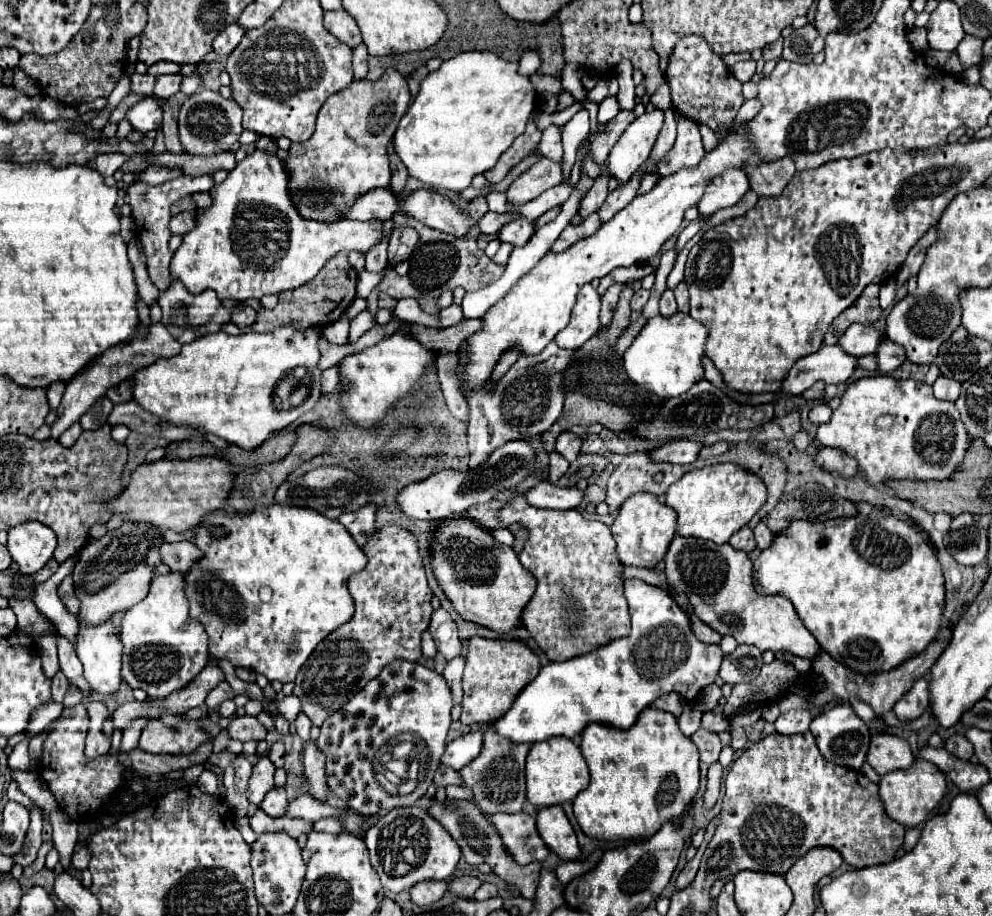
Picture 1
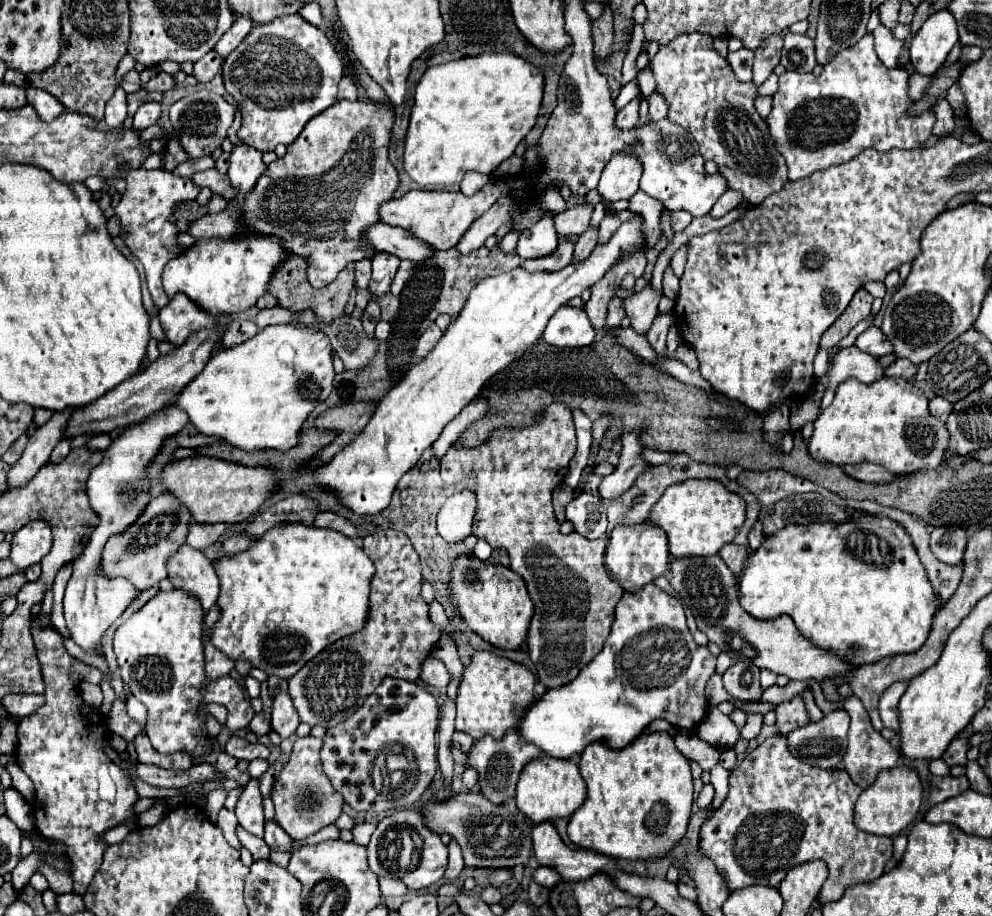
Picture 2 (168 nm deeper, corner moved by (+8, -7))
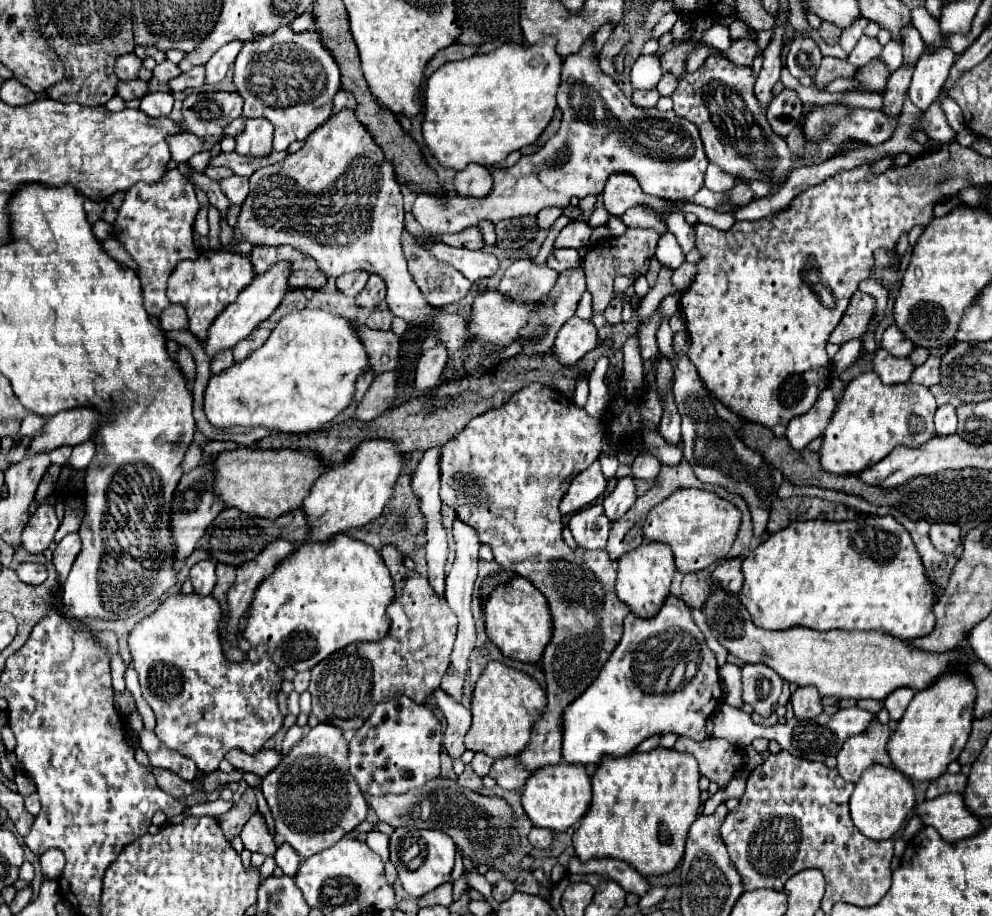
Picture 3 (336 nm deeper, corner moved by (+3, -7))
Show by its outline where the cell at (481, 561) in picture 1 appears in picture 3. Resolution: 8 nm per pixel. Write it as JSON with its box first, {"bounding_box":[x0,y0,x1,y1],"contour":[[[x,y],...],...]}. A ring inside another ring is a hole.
{"bounding_box":[483,576,553,664],"contour":[[[519,576],[509,584],[497,586],[483,604],[483,618],[487,636],[503,652],[503,656],[527,664],[537,664],[543,658],[545,644],[553,634],[553,618],[549,614],[547,598],[529,580]]]}

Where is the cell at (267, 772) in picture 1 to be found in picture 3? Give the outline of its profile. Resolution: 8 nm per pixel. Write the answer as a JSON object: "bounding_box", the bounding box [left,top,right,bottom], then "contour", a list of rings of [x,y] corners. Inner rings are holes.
{"bounding_box":[241,812,275,856],"contour":[[[257,812],[241,830],[241,842],[249,852],[261,852],[265,856],[275,856],[275,842],[267,830],[263,816]]]}

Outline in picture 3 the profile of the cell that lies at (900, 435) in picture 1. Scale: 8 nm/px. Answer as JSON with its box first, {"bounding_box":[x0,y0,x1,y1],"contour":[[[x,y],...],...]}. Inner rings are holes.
{"bounding_box":[819,372,937,476],"contour":[[[875,372],[859,374],[857,378],[853,378],[849,382],[835,416],[831,418],[829,426],[825,428],[823,446],[821,446],[821,452],[819,452],[821,454],[821,466],[827,472],[833,472],[833,474],[843,474],[843,476],[845,474],[859,474],[867,466],[873,466],[875,462],[883,460],[899,444],[917,448],[917,446],[921,446],[923,442],[927,442],[935,436],[935,428],[933,428],[935,410],[937,410],[935,396],[925,386],[919,386],[919,384],[913,384],[913,382],[887,386],[887,384],[881,382],[881,378]]]}

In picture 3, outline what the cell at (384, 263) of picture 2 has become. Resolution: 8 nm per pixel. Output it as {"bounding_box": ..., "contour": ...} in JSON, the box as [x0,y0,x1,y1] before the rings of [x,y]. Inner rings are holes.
{"bounding_box":[355,274,385,308],"contour":[[[371,274],[367,286],[361,290],[361,294],[355,298],[355,304],[359,308],[377,308],[385,300],[385,282],[377,276]]]}

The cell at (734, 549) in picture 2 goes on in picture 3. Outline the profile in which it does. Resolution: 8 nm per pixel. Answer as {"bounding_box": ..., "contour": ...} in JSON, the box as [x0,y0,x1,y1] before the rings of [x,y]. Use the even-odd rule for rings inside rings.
{"bounding_box":[711,558,743,594],"contour":[[[733,558],[717,566],[711,574],[711,586],[713,588],[725,588],[731,590],[733,594],[739,594],[743,586],[743,574],[741,574],[741,560]]]}

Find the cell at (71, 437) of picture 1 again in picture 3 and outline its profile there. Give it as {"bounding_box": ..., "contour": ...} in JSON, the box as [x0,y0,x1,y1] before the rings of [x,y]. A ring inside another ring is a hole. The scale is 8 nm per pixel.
{"bounding_box":[49,446,71,466],"contour":[[[61,446],[61,448],[55,448],[53,452],[49,452],[49,460],[51,464],[59,464],[63,466],[71,456],[71,446]]]}

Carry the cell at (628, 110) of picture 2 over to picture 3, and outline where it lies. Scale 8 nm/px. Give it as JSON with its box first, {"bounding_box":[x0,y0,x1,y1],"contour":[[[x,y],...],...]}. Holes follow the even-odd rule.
{"bounding_box":[631,88,659,108],"contour":[[[651,88],[651,90],[635,90],[631,100],[633,100],[633,104],[637,104],[641,108],[651,108],[651,106],[657,104],[659,92],[657,92],[657,88]]]}

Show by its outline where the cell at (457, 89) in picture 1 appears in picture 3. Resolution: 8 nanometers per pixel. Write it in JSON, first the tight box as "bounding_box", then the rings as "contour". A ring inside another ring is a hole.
{"bounding_box":[423,36,563,172],"contour":[[[551,36],[533,46],[509,42],[487,54],[475,54],[465,60],[447,62],[431,74],[425,86],[423,138],[445,168],[453,168],[457,172],[471,162],[491,168],[505,160],[513,150],[531,146],[541,136],[541,132],[553,120],[557,106],[555,96],[561,82],[563,58],[557,54],[555,46],[557,42]]]}

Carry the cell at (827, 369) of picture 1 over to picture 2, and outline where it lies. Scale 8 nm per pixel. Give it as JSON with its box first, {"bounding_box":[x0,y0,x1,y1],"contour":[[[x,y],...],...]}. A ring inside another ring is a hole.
{"bounding_box":[826,346,884,390],"contour":[[[856,346],[840,348],[834,356],[830,356],[826,378],[828,378],[828,390],[836,390],[846,380],[860,380],[864,384],[872,384],[884,374],[884,368],[878,364],[878,360]]]}

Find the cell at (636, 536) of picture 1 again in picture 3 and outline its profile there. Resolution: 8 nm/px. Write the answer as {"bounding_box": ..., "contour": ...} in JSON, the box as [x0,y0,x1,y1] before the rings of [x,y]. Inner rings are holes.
{"bounding_box":[617,542,675,618],"contour":[[[643,542],[637,550],[627,552],[623,558],[617,560],[617,598],[629,606],[629,610],[639,618],[653,618],[661,606],[663,600],[669,596],[669,586],[675,574],[675,564],[671,558],[671,548],[661,542]]]}

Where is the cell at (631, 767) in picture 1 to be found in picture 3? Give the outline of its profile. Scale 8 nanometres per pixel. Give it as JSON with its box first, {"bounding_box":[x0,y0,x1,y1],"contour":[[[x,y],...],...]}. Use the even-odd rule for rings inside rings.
{"bounding_box":[573,748,699,878],"contour":[[[655,748],[647,754],[603,758],[593,776],[593,802],[573,834],[581,862],[615,858],[629,862],[643,878],[675,870],[685,854],[689,826],[699,814],[699,768],[691,754]]]}

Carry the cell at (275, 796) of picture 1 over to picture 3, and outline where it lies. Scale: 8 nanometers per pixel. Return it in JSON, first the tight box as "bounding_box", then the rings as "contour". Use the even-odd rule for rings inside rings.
{"bounding_box":[275,844,301,878],"contour":[[[283,844],[281,848],[277,848],[275,862],[277,862],[277,868],[281,868],[285,876],[295,878],[297,870],[299,870],[299,862],[301,862],[301,858],[299,858],[299,854],[297,854],[289,844]]]}

